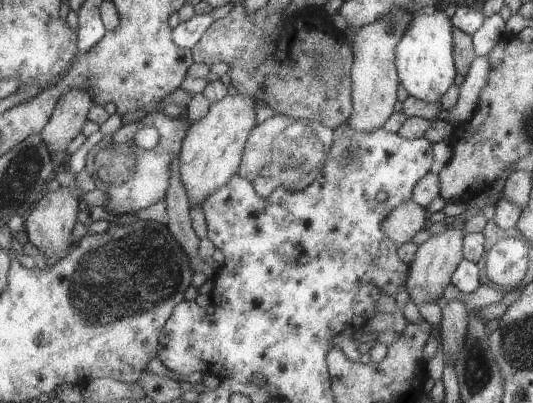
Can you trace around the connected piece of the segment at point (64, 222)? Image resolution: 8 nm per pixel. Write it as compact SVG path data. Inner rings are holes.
M60 186L51 193L47 193L25 215L24 231L28 234L28 241L37 247L37 250L47 259L46 264L54 265L57 260L63 259L70 252L71 230L76 228L79 202L73 196L73 189Z

